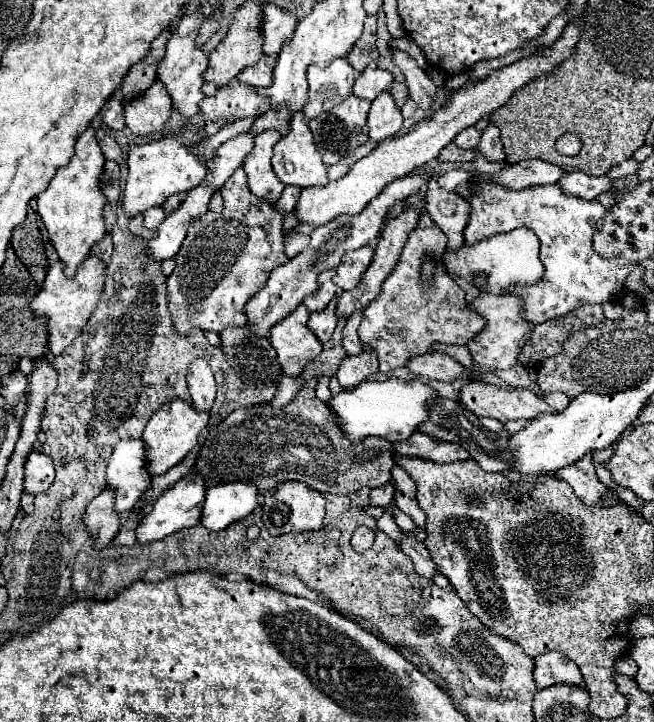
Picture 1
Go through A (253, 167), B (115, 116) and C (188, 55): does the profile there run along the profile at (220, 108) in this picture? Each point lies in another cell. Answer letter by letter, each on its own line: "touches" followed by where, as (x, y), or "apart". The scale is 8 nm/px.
A: apart
B: apart
C: touches (198, 105)

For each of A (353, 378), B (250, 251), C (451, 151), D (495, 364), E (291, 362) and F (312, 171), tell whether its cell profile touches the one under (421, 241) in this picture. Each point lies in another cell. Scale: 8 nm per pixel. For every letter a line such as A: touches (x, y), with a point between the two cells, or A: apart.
A: touches (374, 355)
B: apart
C: apart
D: touches (481, 316)
E: apart
F: apart

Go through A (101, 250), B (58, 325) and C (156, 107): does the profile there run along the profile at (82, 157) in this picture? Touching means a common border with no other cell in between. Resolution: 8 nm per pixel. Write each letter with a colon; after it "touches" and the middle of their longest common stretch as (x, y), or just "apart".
A: touches (96, 242)
B: touches (75, 271)
C: apart

